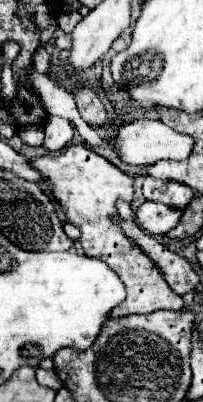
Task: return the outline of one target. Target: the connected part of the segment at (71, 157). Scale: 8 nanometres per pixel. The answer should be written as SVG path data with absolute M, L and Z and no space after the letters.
M70 144L68 148L64 148L62 152L58 152L56 156L42 156L42 158L36 158L36 160L30 160L34 162L34 166L48 176L48 184L52 186L52 192L56 196L56 200L60 202L64 214L66 214L66 220L76 224L80 230L82 230L82 236L80 236L80 242L82 242L82 248L86 252L86 256L94 256L94 258L100 258L104 260L106 264L110 264L110 268L114 268L114 272L118 272L120 280L124 282L126 286L126 300L114 308L112 316L130 316L130 314L148 314L148 312L154 312L154 310L182 310L182 296L178 296L164 280L164 276L160 274L160 270L156 268L156 264L142 252L142 248L138 248L136 244L132 244L132 240L128 240L124 236L124 232L120 228L116 228L116 222L114 222L114 216L116 216L116 200L122 198L126 202L132 202L132 184L134 184L134 178L126 172L122 172L120 168L116 168L114 164L110 164L106 158L102 158L100 154L96 154L94 150L90 150L88 146L84 144Z

